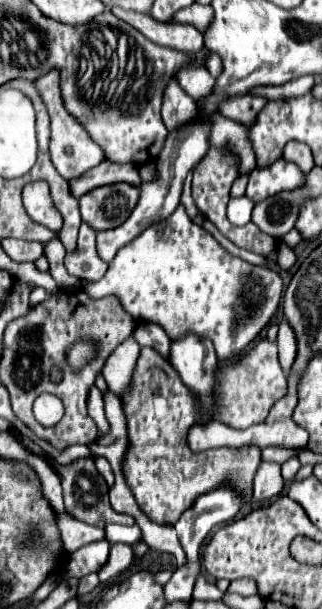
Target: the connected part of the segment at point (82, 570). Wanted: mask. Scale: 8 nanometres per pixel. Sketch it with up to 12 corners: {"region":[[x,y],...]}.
{"region":[[107,540],[67,556],[65,572],[83,578],[107,562]]}

